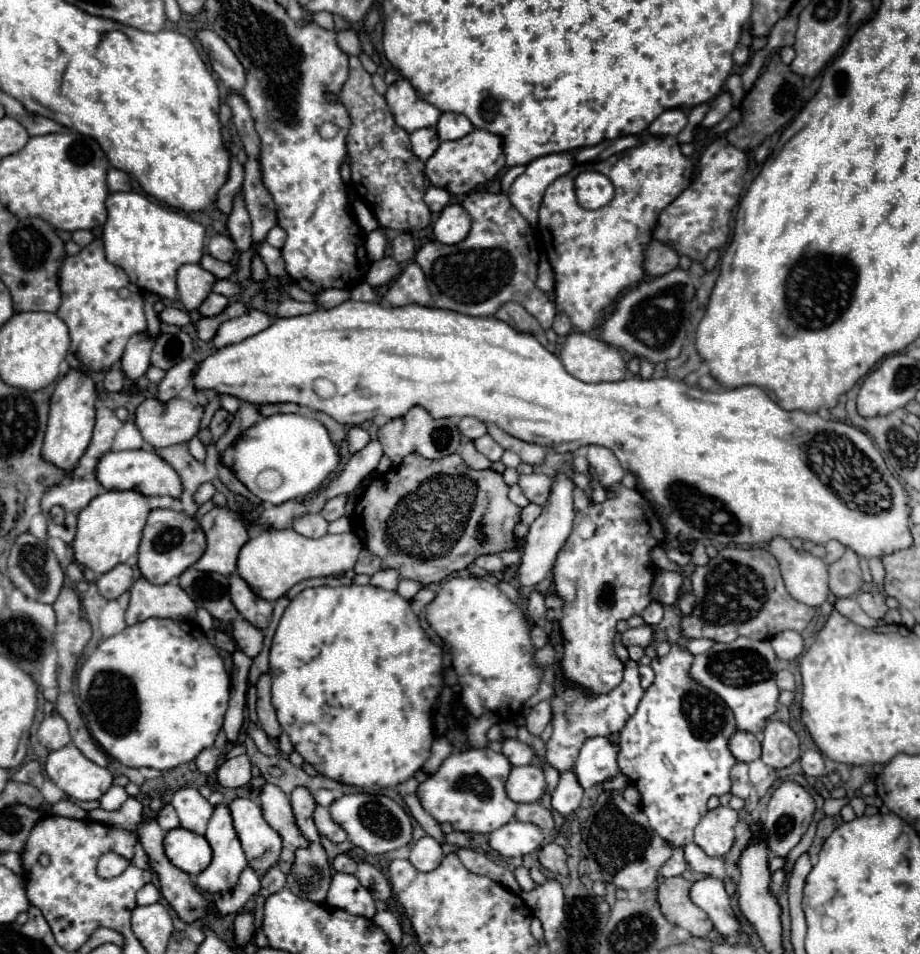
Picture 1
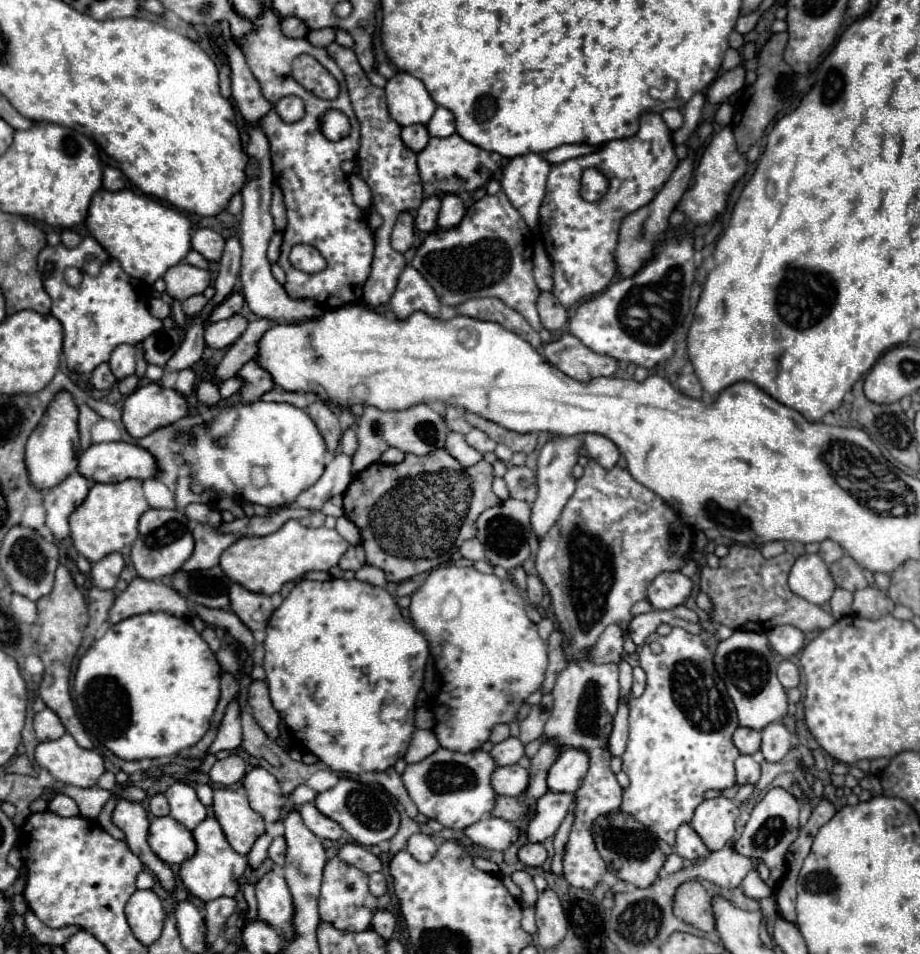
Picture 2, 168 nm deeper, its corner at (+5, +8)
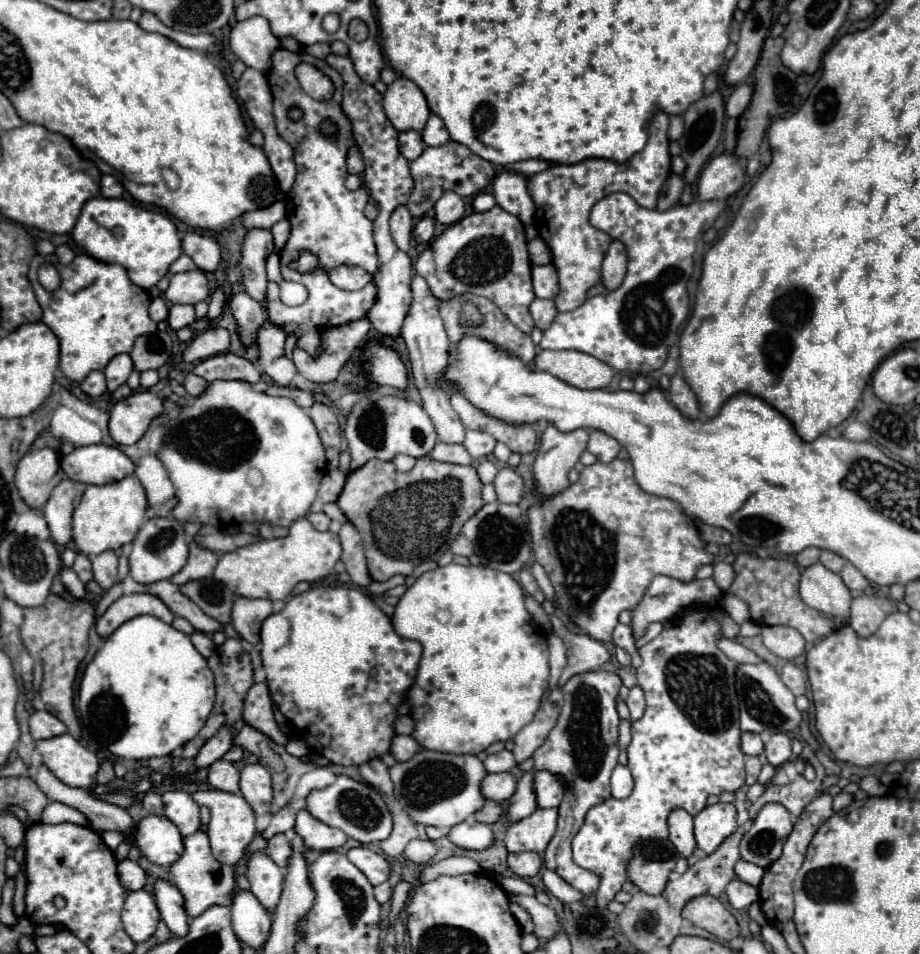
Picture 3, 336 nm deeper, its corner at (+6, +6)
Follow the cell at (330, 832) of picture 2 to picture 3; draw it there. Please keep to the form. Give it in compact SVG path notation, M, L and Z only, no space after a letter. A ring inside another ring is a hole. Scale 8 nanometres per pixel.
M299 811L295 821L295 833L303 839L305 849L309 851L329 851L345 845L347 835L335 827L329 827L317 821L309 811Z

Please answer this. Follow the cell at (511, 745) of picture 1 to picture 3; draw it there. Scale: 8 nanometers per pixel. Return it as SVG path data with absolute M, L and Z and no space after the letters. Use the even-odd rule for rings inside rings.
M501 751L501 753L489 755L485 759L487 773L503 773L503 771L509 771L513 767L515 767L515 759L513 759L513 753L511 751Z

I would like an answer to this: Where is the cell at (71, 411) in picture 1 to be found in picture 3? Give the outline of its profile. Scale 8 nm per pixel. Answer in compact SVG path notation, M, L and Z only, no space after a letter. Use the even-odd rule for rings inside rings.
M41 433L27 455L17 463L15 485L31 509L41 509L53 487L65 477L59 467L59 451L55 443L57 441L49 433Z

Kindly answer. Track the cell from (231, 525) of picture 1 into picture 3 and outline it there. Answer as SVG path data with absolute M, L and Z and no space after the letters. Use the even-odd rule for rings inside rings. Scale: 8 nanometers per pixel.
M189 543L189 559L187 565L171 577L171 583L183 585L189 583L191 579L207 579L213 575L213 569L219 561L219 555L197 547L197 543Z

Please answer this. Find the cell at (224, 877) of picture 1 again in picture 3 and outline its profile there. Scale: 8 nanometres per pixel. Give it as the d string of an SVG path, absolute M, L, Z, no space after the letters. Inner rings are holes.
M197 831L197 833L185 837L183 845L185 845L183 855L169 867L169 871L173 875L171 881L177 885L177 889L181 891L181 895L185 899L187 917L197 917L213 905L231 905L233 893L237 889L237 885L235 885L235 867L223 865L211 855L209 837L203 831Z

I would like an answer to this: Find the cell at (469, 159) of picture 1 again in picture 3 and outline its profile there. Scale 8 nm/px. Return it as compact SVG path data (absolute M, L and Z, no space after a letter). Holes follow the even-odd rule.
M449 141L441 147L425 147L425 151L415 161L411 161L411 177L415 181L415 187L407 201L407 209L411 211L413 217L423 217L433 209L437 199L445 191L455 191L461 197L477 195L493 181L495 169L489 161L483 161L481 157L471 153L465 145Z

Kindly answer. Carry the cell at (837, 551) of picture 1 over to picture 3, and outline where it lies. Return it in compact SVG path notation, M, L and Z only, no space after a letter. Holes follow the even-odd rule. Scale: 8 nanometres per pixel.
M821 551L821 563L829 569L829 571L835 571L839 573L845 565L845 559L839 557L837 553L831 553L831 551Z

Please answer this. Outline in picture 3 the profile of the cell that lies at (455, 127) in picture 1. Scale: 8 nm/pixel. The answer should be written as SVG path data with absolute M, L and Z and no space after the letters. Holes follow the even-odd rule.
M437 115L429 117L429 121L427 121L427 125L425 125L421 135L423 135L425 145L429 145L429 147L439 147L439 145L449 141L449 133L447 133L443 121Z

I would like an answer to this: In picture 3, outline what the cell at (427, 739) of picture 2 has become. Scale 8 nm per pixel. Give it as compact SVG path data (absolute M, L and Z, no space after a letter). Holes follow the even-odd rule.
M395 735L395 739L391 741L391 755L397 759L397 761L407 761L411 759L417 751L421 751L419 743L409 737L409 735Z

